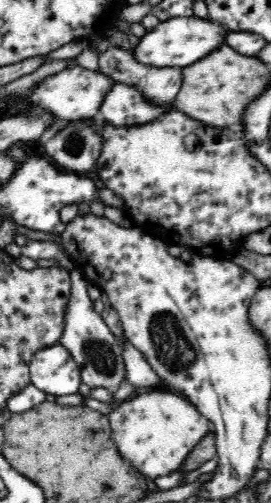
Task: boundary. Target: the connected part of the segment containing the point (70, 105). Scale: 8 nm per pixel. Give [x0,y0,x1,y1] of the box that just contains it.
[31,65,115,122]

